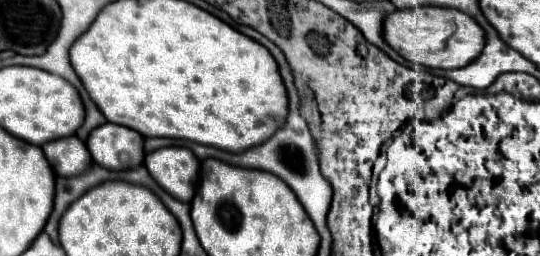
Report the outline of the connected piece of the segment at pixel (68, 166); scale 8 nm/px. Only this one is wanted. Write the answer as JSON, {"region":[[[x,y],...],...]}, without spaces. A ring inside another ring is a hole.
{"region":[[[76,135],[58,139],[58,141],[50,141],[42,145],[42,151],[48,163],[52,165],[54,173],[60,177],[82,175],[92,165],[92,157],[84,141],[80,141]]]}

